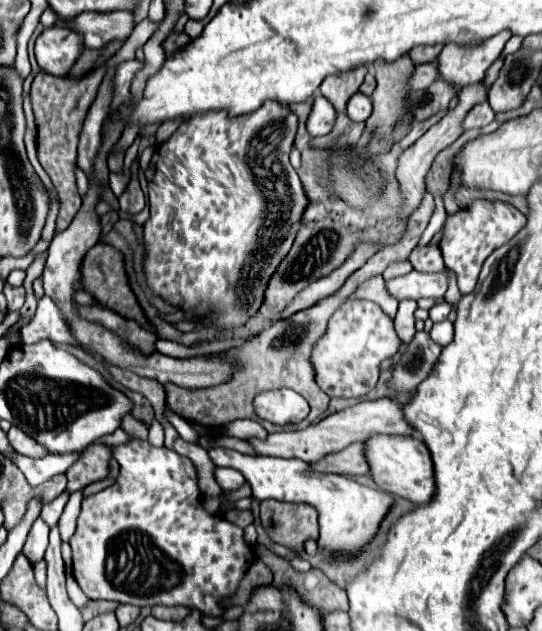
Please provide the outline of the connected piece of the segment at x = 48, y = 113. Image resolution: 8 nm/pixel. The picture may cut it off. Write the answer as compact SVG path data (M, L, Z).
M144 18L142 22L136 24L136 30L132 30L124 48L120 48L106 64L98 66L96 70L90 70L82 78L70 78L70 76L56 78L46 72L36 74L36 78L32 82L32 108L34 108L34 116L36 116L36 126L38 126L38 160L44 166L44 170L48 172L48 176L52 178L52 184L56 186L56 190L60 194L60 202L62 202L60 214L56 220L56 232L66 230L82 206L82 198L78 196L76 174L74 174L76 172L76 156L78 156L76 148L78 148L78 134L82 130L82 122L86 118L86 112L88 112L92 100L96 98L98 86L110 66L120 64L122 60L134 58L134 50L138 46L142 46L158 28L160 28L160 22Z

